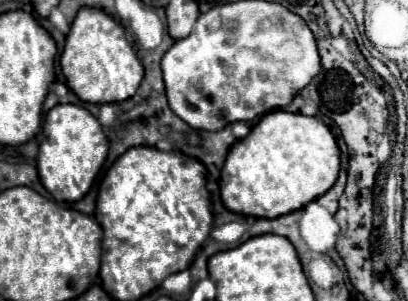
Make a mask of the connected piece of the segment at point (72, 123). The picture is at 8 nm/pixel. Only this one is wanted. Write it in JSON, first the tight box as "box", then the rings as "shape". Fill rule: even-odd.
{"box":[37,104,109,202],"shape":[[[57,104],[45,116],[43,134],[45,140],[41,142],[37,154],[37,170],[41,184],[57,202],[81,200],[89,192],[95,176],[99,174],[107,158],[109,142],[103,134],[103,126],[91,112],[81,106]]]}

